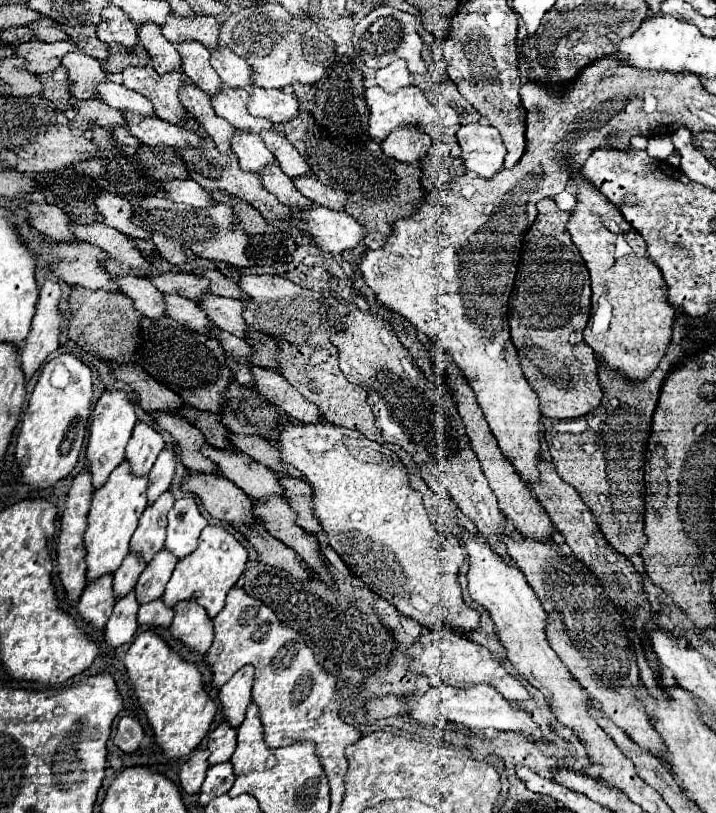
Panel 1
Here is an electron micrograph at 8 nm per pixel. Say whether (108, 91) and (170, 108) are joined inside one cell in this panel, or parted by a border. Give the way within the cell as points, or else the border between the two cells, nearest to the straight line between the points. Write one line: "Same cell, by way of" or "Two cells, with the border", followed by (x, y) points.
Two cells, with the border (122, 84), (127, 89), (141, 94), (144, 98), (148, 98), (153, 104), (155, 115)

